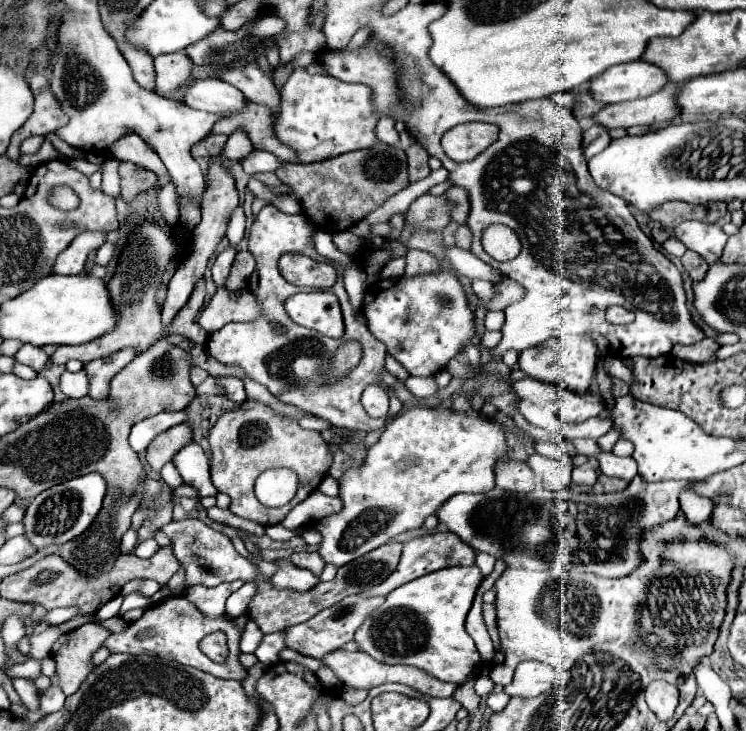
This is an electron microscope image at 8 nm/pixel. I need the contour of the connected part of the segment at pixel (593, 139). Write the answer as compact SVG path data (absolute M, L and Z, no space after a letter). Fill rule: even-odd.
M593 125L583 133L583 153L587 159L601 153L609 143L611 143L611 139L609 139L609 133L605 127Z

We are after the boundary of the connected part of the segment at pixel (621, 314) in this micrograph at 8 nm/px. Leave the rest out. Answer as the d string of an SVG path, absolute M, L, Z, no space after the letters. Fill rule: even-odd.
M609 307L607 317L613 317L615 325L619 325L619 323L631 323L633 321L633 313L623 309L623 307Z

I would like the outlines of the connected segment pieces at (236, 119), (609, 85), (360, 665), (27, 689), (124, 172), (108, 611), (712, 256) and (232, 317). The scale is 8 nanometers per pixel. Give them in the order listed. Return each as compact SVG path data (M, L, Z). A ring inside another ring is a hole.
M249 101L243 111L221 119L213 127L213 133L225 133L225 135L229 135L237 127L247 129L249 139L253 141L255 149L265 149L265 151L269 151L269 153L285 159L285 161L299 161L289 147L281 145L275 139L273 131L271 131L271 111L269 111L267 105Z
M631 61L609 67L589 83L587 93L601 103L633 101L661 91L667 83L665 73L645 61Z
M333 651L329 655L323 657L323 663L327 663L335 675L343 681L343 685L347 687L353 687L353 689L373 689L377 685L383 685L383 683L403 683L403 685L409 685L413 687L415 691L419 691L421 695L431 695L431 697L451 697L453 691L455 691L455 683L443 683L435 677L429 677L427 673L415 669L415 667L409 667L409 665L385 665L385 663L379 663L375 659L371 659L369 655L361 653L361 651L355 651L355 653L349 653L349 651Z
M13 679L13 687L15 687L15 691L19 693L19 697L23 699L23 703L25 703L29 709L35 709L35 707L37 707L39 695L37 695L37 691L35 691L33 681L29 681L29 679Z
M123 161L119 165L119 177L121 177L121 199L129 201L133 197L137 197L139 193L151 191L159 185L157 175L151 171L145 171L133 163Z
M117 595L115 599L111 599L109 603L105 603L105 605L99 609L97 617L99 617L99 619L109 619L109 617L115 617L115 615L119 613L121 601L123 601L123 597L121 597L121 595Z
M687 221L677 225L675 237L691 251L699 253L707 265L717 263L717 259L723 253L723 247L727 243L727 235L721 231L719 225L707 225L699 221Z
M217 289L207 307L201 311L199 325L207 333L215 333L227 323L255 321L260 316L259 303L250 291L243 293L239 299L233 299L227 289Z

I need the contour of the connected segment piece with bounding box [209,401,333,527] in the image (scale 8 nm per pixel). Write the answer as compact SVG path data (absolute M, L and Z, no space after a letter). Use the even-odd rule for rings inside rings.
M245 401L235 411L227 411L219 417L217 425L209 431L209 443L211 445L211 480L217 487L217 491L227 493L231 497L229 509L243 517L257 521L261 525L277 525L285 519L285 513L289 513L297 503L301 503L311 491L317 489L321 479L327 475L331 467L331 451L329 445L323 441L319 431L307 431L301 429L297 421L277 415L271 407L257 403L257 401ZM271 467L289 467L299 475L299 491L291 503L271 509L257 501L253 493L255 479Z

